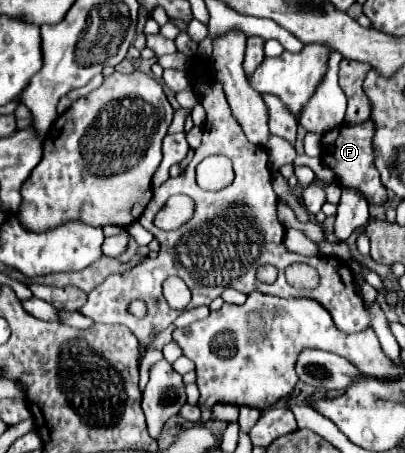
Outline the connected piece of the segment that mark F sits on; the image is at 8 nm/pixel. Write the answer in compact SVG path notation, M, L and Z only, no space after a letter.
M364 121L360 125L342 123L340 127L334 127L332 131L324 133L322 135L322 163L334 171L336 183L340 187L360 191L368 199L370 205L384 205L388 195L374 165L374 149L372 149L374 127L376 125L372 121Z

